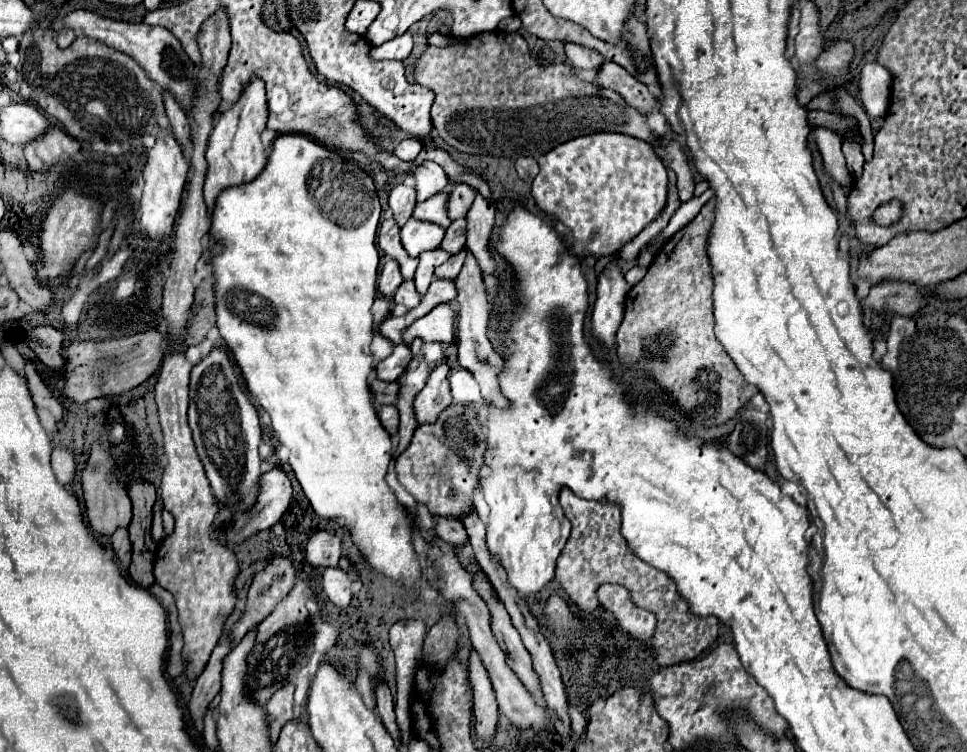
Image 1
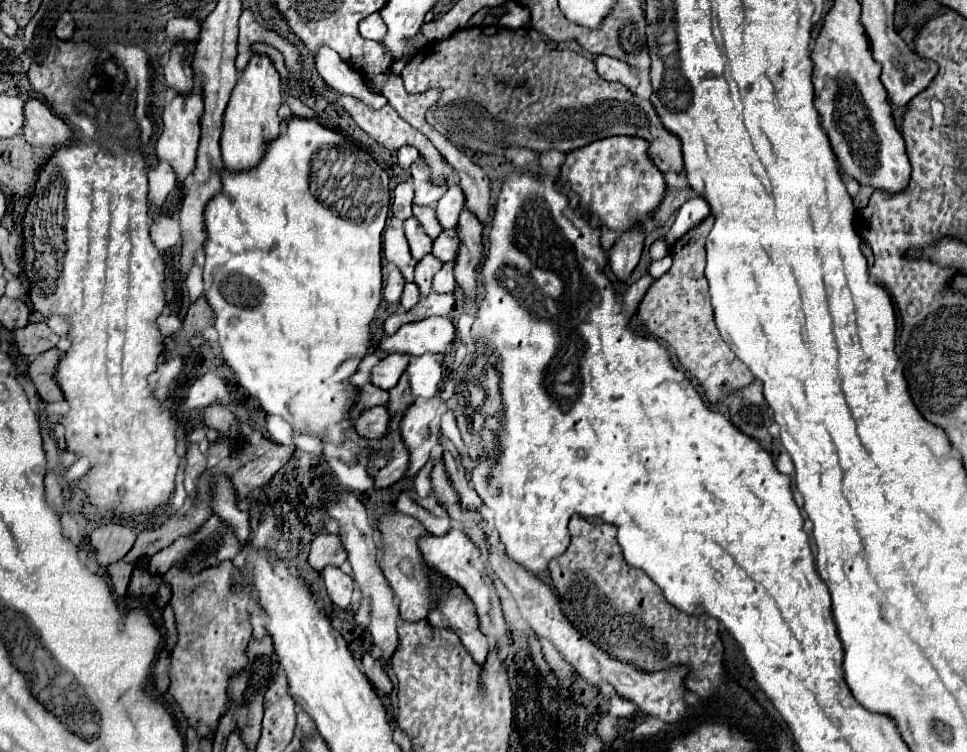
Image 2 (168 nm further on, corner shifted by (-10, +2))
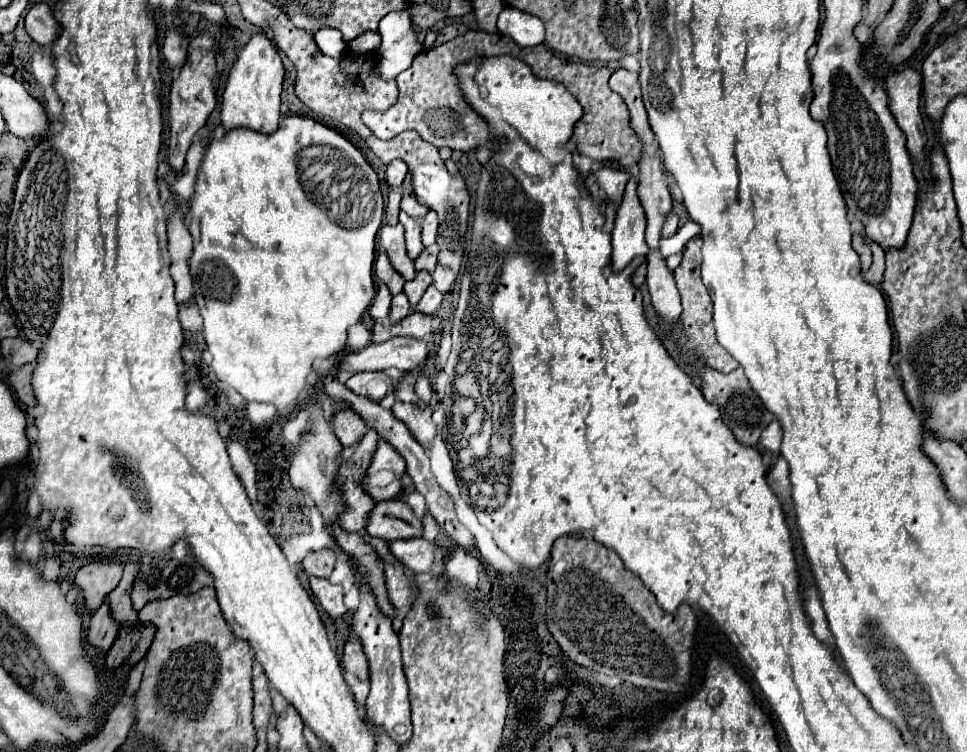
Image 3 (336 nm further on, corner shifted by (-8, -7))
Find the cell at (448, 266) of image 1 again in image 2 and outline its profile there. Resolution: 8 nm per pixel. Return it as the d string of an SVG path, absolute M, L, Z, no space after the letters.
M446 263L434 277L434 283L432 283L432 289L436 293L450 293L454 291L456 287L456 279L454 279L454 265L452 263Z

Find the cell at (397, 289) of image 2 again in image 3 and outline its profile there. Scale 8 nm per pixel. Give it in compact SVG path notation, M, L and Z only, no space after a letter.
M378 284L378 290L376 290L376 296L368 308L368 314L374 318L374 320L382 320L388 316L388 310L390 310L390 300L392 300L392 294L390 290L386 290L386 286Z

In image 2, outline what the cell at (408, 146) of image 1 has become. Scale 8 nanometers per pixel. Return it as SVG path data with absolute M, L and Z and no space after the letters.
M400 147L398 149L398 165L402 169L410 169L410 165L420 157L420 153L414 147Z

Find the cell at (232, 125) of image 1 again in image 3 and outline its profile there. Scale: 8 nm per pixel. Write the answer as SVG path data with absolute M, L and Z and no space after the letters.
M266 32L252 34L250 40L240 48L238 58L228 74L226 88L222 94L222 126L250 128L256 132L274 132L280 122L280 92L282 92L284 66L278 50Z

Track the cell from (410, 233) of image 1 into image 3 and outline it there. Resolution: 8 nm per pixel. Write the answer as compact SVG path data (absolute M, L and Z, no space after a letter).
M384 224L384 226L380 228L380 232L378 232L378 244L380 244L380 248L388 254L392 268L398 270L400 276L404 276L406 280L412 280L412 278L416 276L414 262L410 262L410 258L406 258L402 224L396 224L396 226Z

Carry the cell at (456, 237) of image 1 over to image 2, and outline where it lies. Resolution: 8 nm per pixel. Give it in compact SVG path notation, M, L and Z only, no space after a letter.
M458 227L446 229L446 231L440 233L440 237L434 241L432 255L440 257L444 263L446 263L446 261L454 261L456 255L458 255L458 245L460 245L460 239L458 239Z

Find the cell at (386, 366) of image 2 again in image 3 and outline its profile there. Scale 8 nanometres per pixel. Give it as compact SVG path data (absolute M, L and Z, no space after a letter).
M360 372L360 374L354 374L354 376L350 376L348 380L346 380L346 386L354 392L354 394L358 394L358 396L368 396L368 382L370 380L382 380L382 382L386 382L386 386L388 386L388 390L386 390L386 394L392 394L394 392L394 382L392 382L392 378L388 378L386 374L382 374L382 372Z

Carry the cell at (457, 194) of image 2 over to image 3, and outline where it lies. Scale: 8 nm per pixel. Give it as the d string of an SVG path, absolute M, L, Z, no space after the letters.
M430 210L422 220L422 244L424 246L434 244L436 234L438 234L438 220L436 220L436 214L432 214L432 210Z

